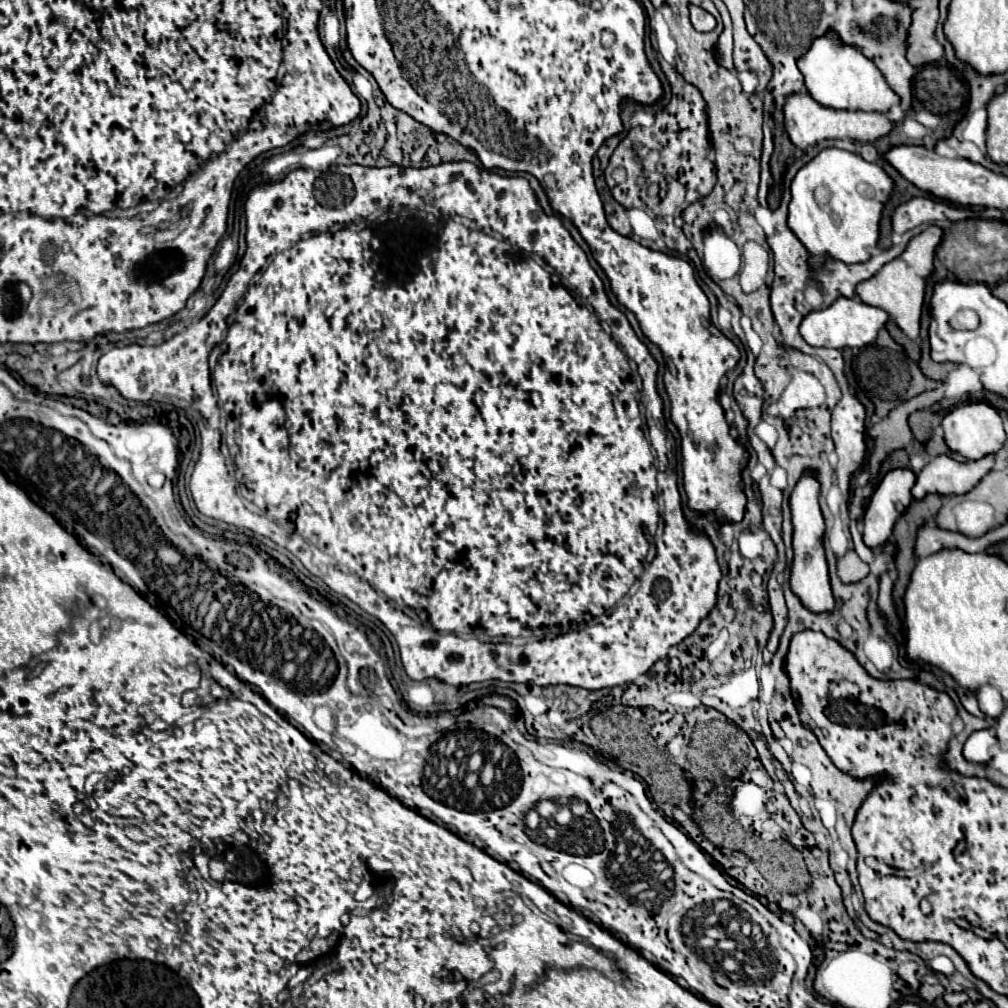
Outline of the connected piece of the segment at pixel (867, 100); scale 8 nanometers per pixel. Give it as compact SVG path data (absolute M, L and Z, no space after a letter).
M833 29L813 39L805 55L799 57L797 67L805 77L805 87L811 93L811 97L825 107L885 113L891 105L899 103L899 97L889 89L877 65L871 59L867 59L857 47L843 43L839 33Z

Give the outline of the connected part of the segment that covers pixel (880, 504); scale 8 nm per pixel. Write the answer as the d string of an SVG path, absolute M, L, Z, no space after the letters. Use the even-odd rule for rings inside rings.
M909 467L891 469L875 485L875 491L867 503L863 515L863 541L867 547L877 547L891 537L891 529L911 503L911 487L915 483L915 473Z

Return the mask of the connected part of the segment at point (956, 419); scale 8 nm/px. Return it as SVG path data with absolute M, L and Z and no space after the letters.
M963 403L947 413L943 419L945 443L951 451L961 453L967 459L981 459L987 453L997 453L1005 443L1005 431L1001 415L987 403Z

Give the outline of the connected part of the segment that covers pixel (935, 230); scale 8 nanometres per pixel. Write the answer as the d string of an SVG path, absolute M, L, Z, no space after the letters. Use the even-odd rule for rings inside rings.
M935 225L927 227L925 231L921 231L909 241L907 249L899 257L885 263L871 279L857 285L859 299L867 305L885 309L891 315L891 319L897 323L897 327L909 339L919 337L919 319L921 319L921 307L923 307L923 297L925 297L925 277L933 271L933 257L941 241L941 235L943 233L939 227Z

